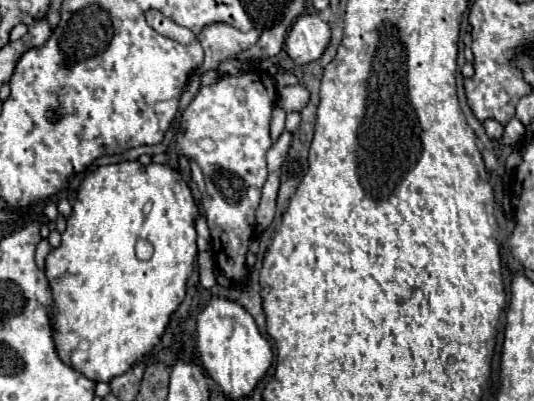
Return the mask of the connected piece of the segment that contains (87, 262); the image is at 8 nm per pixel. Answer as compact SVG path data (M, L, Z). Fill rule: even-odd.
M120 162L120 164L110 164L110 166L98 166L96 170L88 172L88 176L82 180L76 200L80 204L74 204L74 208L72 208L72 214L70 214L66 230L62 234L60 246L54 248L46 256L44 272L46 272L46 278L50 282L50 290L52 290L52 338L54 338L56 352L64 364L72 366L74 370L78 370L80 374L84 374L90 380L110 382L112 378L126 374L138 360L142 360L148 352L152 352L152 348L160 342L160 338L162 338L162 334L170 322L172 312L184 300L186 280L194 270L194 260L198 254L196 230L194 230L194 222L198 218L198 206L194 204L194 196L192 196L188 184L182 180L180 172L176 172L164 164L154 164L154 162L148 166L142 166L140 162ZM138 240L148 240L154 246L154 254L148 262L138 260L134 254L134 244Z

